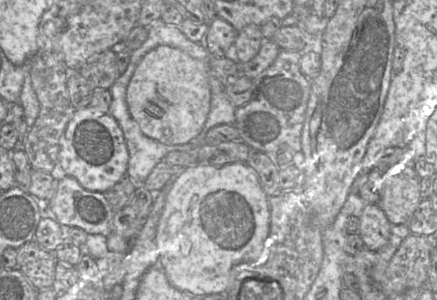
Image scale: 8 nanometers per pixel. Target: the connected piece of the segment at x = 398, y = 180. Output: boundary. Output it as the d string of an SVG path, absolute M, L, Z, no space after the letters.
M411 164L393 165L382 173L383 186L378 205L391 224L406 224L417 208L421 194L419 191L418 174Z

